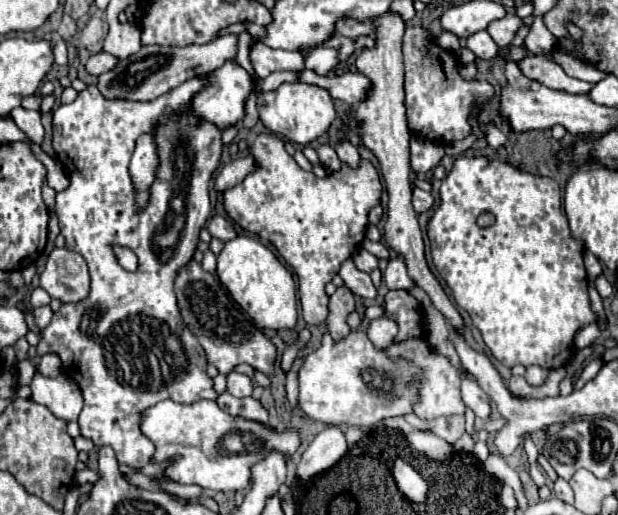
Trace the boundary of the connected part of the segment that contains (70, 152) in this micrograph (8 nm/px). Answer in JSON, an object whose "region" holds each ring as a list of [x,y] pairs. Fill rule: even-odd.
{"region":[[[198,78],[186,80],[184,84],[150,102],[110,102],[98,94],[96,86],[86,86],[82,92],[78,92],[74,102],[62,104],[54,112],[54,152],[58,162],[64,164],[70,174],[70,186],[56,194],[54,212],[58,214],[60,234],[66,238],[66,248],[82,254],[88,264],[92,296],[88,296],[86,302],[64,304],[52,316],[52,322],[40,332],[36,356],[32,356],[30,362],[38,372],[40,358],[44,354],[60,356],[62,370],[80,386],[84,394],[84,408],[78,418],[80,434],[90,438],[98,448],[110,446],[120,464],[136,470],[144,468],[154,454],[154,444],[150,444],[150,440],[140,432],[140,420],[146,408],[162,400],[194,404],[198,400],[216,400],[218,396],[212,388],[212,380],[206,374],[206,358],[202,348],[186,330],[178,314],[174,280],[178,270],[192,260],[200,242],[200,228],[206,224],[212,210],[208,182],[220,162],[220,130],[214,130],[214,126],[190,126],[190,122],[174,118],[174,122],[170,122],[170,126],[158,134],[158,156],[162,158],[162,170],[158,170],[158,182],[154,182],[154,190],[150,190],[150,206],[142,214],[134,210],[134,186],[130,186],[128,174],[128,164],[138,136],[146,134],[146,130],[154,126],[154,118],[158,118],[166,106],[182,106],[182,102],[186,102],[194,90],[198,90]],[[114,244],[132,248],[136,252],[136,272],[122,270],[112,252]]]}

